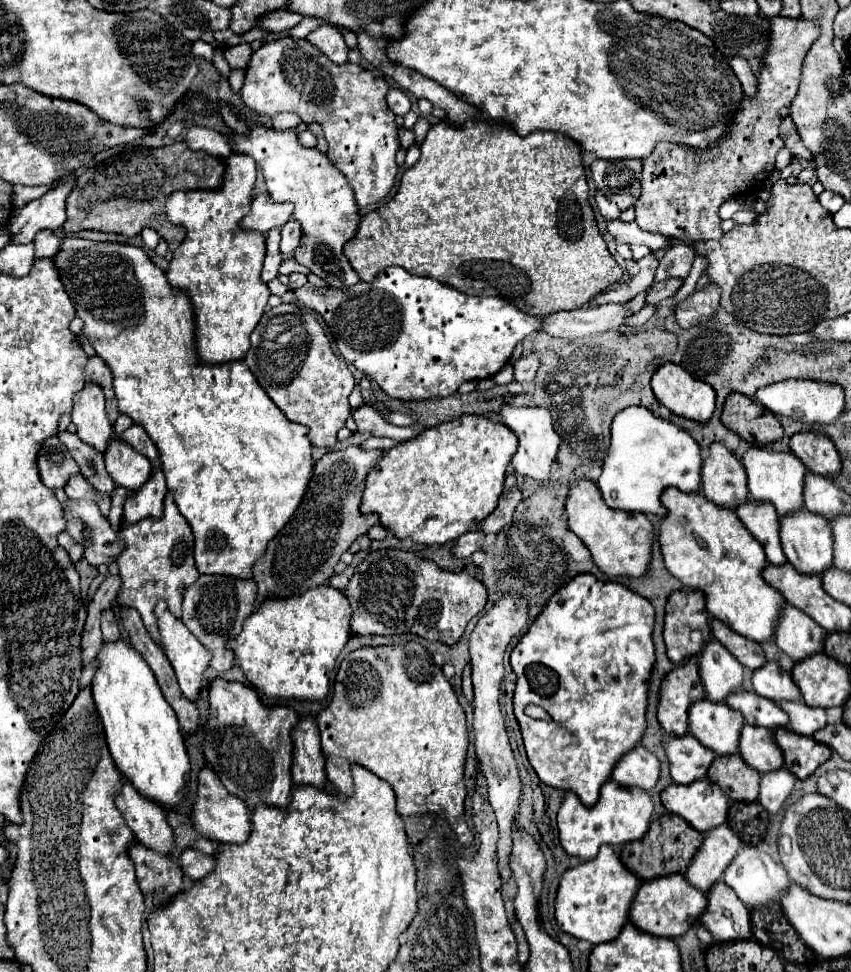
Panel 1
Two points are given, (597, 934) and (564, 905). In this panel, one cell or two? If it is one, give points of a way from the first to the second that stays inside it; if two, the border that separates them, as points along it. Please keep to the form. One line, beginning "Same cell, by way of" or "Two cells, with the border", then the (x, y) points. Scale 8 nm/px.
Same cell, by way of (569, 928)

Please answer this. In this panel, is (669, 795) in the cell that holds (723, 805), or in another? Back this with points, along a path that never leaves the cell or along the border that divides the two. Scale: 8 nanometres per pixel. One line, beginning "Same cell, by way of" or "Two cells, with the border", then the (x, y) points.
Same cell, by way of (699, 803)

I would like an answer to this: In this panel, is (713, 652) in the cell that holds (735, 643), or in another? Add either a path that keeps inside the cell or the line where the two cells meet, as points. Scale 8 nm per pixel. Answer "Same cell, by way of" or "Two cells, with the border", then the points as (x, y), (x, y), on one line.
Two cells, with the border (711, 636), (719, 640), (744, 667)

